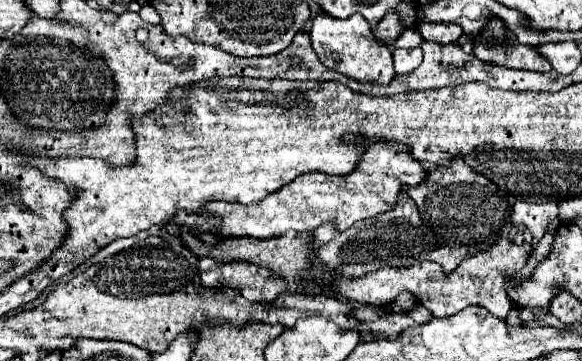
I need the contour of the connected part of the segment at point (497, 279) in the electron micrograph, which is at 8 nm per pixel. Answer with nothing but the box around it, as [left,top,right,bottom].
[328,239,532,317]

